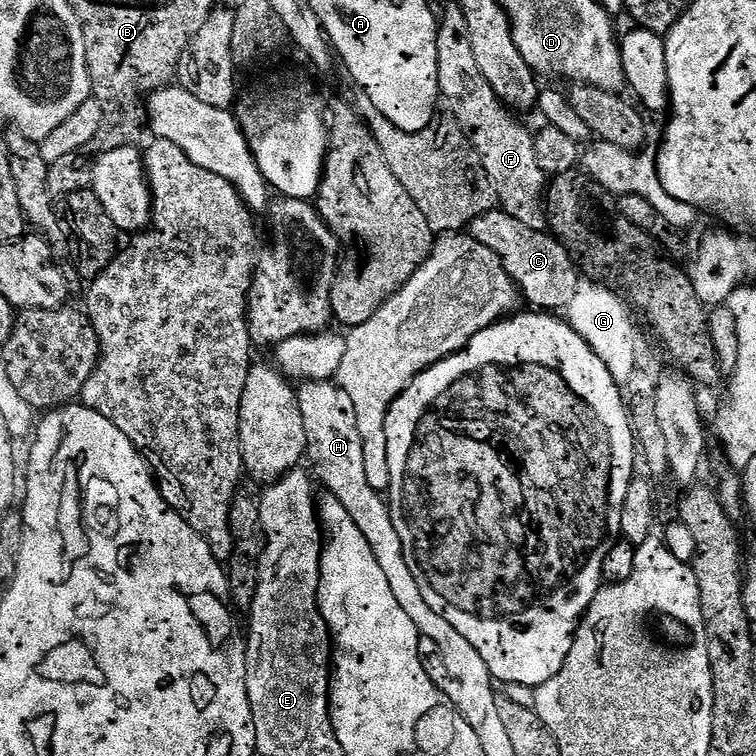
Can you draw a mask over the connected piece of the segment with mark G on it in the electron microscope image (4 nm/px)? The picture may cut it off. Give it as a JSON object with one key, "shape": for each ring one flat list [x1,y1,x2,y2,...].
{"shape":[[588,278,581,279,566,309,568,324,594,350,594,354,606,362,606,370,610,370,616,383,621,386,628,381,630,374,636,372,636,355,640,352,640,344,636,341,636,324,628,311,629,305,609,285]]}

